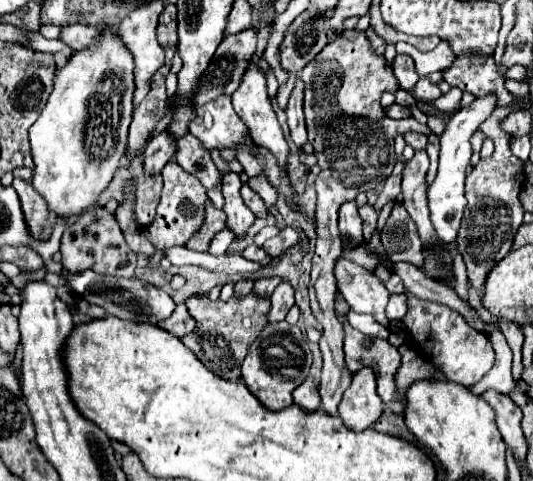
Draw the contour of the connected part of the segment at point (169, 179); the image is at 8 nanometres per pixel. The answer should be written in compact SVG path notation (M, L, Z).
M171 160L163 168L163 192L161 192L161 202L157 206L155 222L145 230L145 236L157 248L153 260L161 260L165 248L185 246L185 242L203 226L205 202L207 202L207 192L203 188L203 184L199 184L199 180L195 180L195 176L191 176L189 172L183 172L183 168L179 168L179 164L175 160Z

